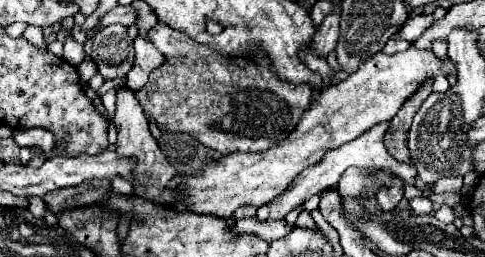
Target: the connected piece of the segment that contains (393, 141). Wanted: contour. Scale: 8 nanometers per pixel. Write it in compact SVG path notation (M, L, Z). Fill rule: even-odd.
M425 82L425 86L421 86L421 90L417 90L417 94L413 94L405 102L405 106L397 112L397 116L391 120L391 126L385 134L385 146L387 146L387 152L399 162L405 162L405 164L411 162L409 148L407 148L407 132L411 128L411 120L415 112L421 108L421 104L429 94L431 94L431 82Z

